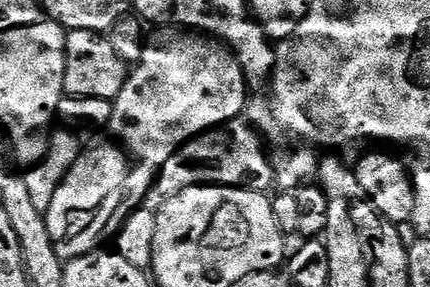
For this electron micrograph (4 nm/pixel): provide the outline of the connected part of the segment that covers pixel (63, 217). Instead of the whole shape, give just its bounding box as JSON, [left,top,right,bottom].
[45,28,249,260]

